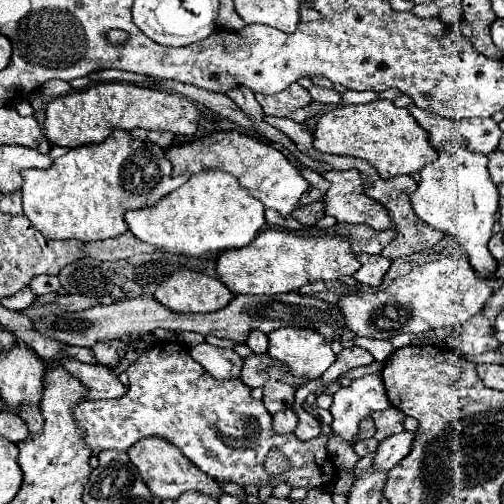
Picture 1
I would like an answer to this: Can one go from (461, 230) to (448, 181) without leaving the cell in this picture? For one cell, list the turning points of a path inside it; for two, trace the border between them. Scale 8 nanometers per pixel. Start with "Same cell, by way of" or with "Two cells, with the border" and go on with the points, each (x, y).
Same cell, by way of (453, 206)

